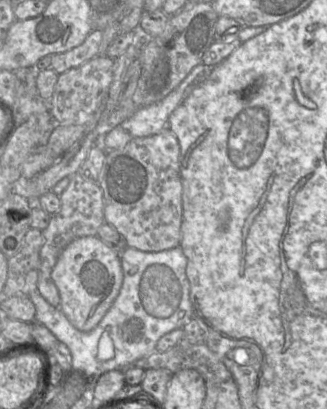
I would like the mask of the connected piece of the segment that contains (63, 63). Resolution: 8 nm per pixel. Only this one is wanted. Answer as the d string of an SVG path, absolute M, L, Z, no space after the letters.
M93 29L84 42L64 53L53 55L51 68L62 74L71 68L78 67L99 54L103 30Z

